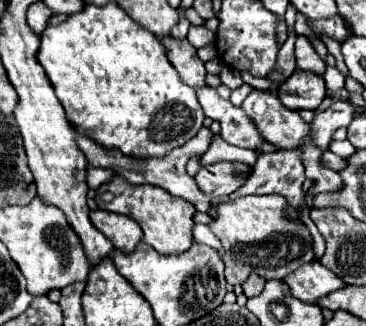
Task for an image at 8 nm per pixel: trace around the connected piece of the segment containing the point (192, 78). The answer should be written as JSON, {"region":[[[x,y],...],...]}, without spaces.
{"region":[[[162,37],[160,43],[164,43],[164,49],[168,53],[168,61],[176,67],[176,71],[180,73],[180,79],[190,85],[192,89],[200,89],[204,87],[204,63],[198,59],[196,49],[188,43],[188,39],[174,39],[174,37]]]}

